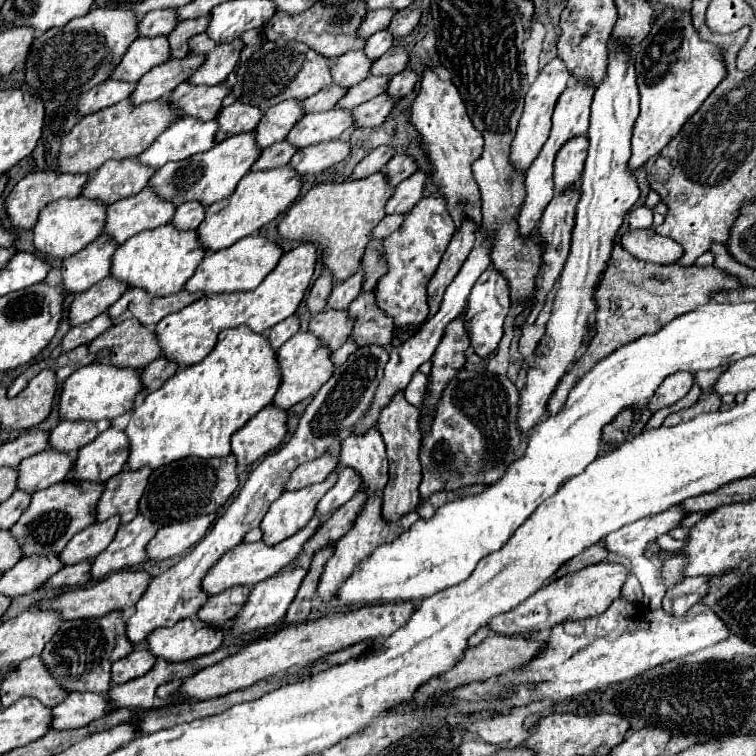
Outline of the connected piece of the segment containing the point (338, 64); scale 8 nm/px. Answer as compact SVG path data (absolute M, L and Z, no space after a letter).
M348 51L346 55L340 55L332 65L332 83L342 83L342 87L354 87L362 79L368 77L372 61L364 55L364 51Z

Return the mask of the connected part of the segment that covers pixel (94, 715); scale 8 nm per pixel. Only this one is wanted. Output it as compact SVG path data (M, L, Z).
M90 691L86 693L70 693L60 705L52 709L52 727L56 729L78 729L86 727L86 723L92 723L94 719L100 719L102 715L108 715L108 711L114 711L110 707L108 693L94 695Z

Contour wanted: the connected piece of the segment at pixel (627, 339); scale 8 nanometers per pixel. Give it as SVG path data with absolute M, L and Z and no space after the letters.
M614 243L614 251L610 257L610 263L606 265L606 271L602 273L602 283L598 283L596 297L596 335L590 341L588 351L574 361L574 365L566 371L566 375L556 385L546 415L552 417L554 413L566 405L566 397L570 389L590 371L600 359L616 351L618 347L624 347L626 343L632 343L640 339L646 333L654 333L660 327L664 327L668 321L676 319L678 315L684 315L686 311L694 311L710 301L710 295L714 291L726 291L742 287L742 281L736 275L730 275L714 265L710 267L680 267L680 265L654 265L634 259L628 251L620 247L620 243Z

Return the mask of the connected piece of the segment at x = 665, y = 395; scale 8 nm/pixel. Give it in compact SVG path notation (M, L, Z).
M674 373L670 377L666 377L660 387L656 389L656 393L652 395L650 403L648 403L648 411L650 413L656 413L664 407L672 407L678 399L682 399L690 387L692 387L692 373Z

